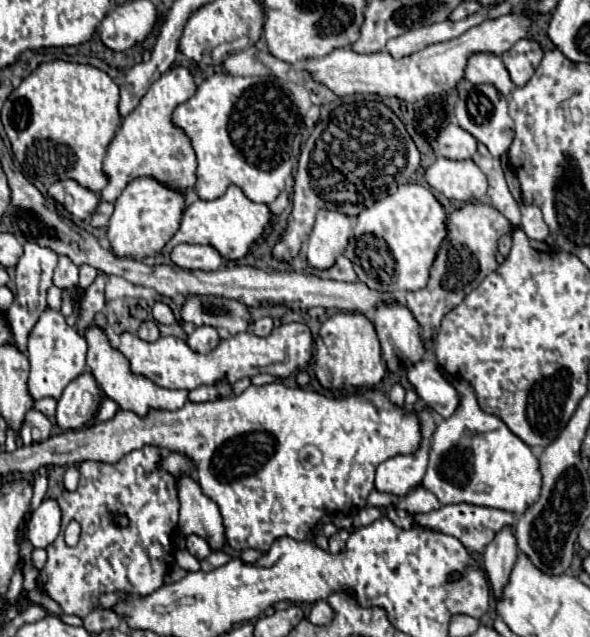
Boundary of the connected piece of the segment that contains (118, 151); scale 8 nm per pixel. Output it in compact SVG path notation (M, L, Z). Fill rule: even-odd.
M172 67L156 79L138 107L124 117L116 137L110 141L104 157L104 173L110 177L102 191L102 199L114 203L124 187L136 177L154 177L160 183L190 191L196 181L196 155L186 133L172 123L172 111L196 93L196 83L186 67Z

